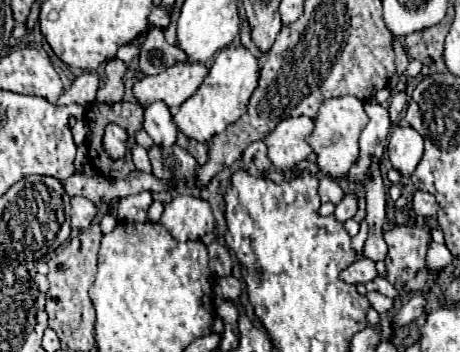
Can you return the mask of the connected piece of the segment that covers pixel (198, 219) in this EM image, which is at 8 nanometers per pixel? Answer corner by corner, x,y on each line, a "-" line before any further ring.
179,194
165,204
161,224
175,240
199,240
215,228
215,218
207,200
191,194

